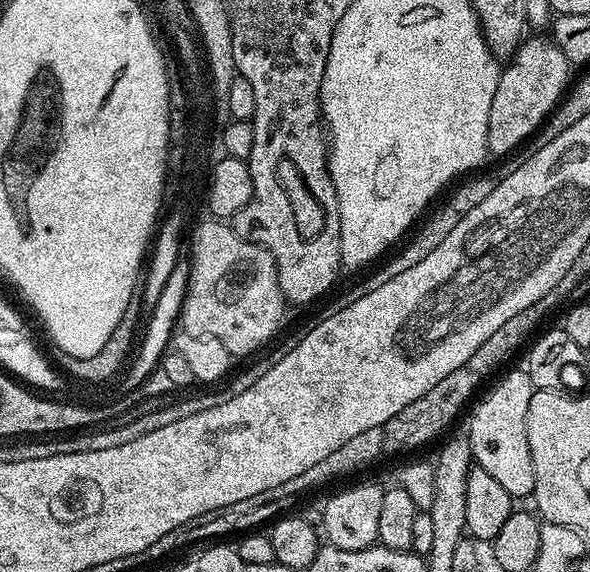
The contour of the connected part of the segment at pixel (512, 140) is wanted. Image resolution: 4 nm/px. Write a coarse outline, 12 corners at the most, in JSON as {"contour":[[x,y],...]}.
{"contour":[[523,38],[498,77],[486,149],[505,157],[572,79],[553,38]]}

